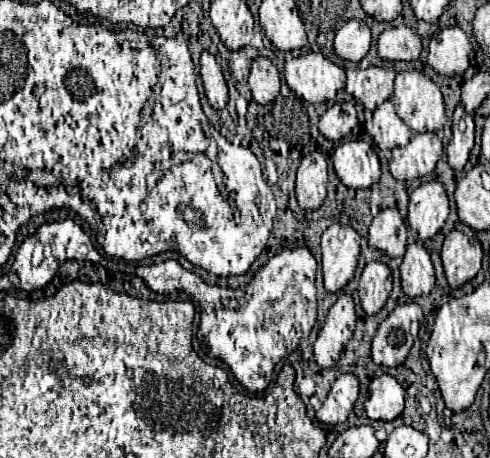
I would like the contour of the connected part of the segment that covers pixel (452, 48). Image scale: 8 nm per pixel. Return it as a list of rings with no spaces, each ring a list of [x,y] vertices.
[[[448,27],[434,33],[428,51],[428,63],[440,75],[456,75],[468,69],[472,45],[460,27]]]

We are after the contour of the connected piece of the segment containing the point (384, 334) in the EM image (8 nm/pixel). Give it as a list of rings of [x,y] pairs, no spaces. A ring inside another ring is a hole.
[[[416,303],[396,305],[380,323],[372,339],[372,359],[376,365],[396,367],[404,363],[410,347],[416,341],[422,309]]]

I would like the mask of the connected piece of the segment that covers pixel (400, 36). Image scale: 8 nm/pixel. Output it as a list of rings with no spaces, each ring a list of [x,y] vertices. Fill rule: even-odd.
[[[406,25],[384,29],[378,37],[378,55],[382,59],[412,61],[418,59],[420,51],[422,51],[420,35]]]

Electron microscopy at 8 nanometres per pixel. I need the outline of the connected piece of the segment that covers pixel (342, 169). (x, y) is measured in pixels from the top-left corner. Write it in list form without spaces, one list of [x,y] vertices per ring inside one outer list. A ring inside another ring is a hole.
[[[362,139],[344,141],[332,155],[338,179],[352,189],[372,187],[380,179],[380,161],[374,147]]]

